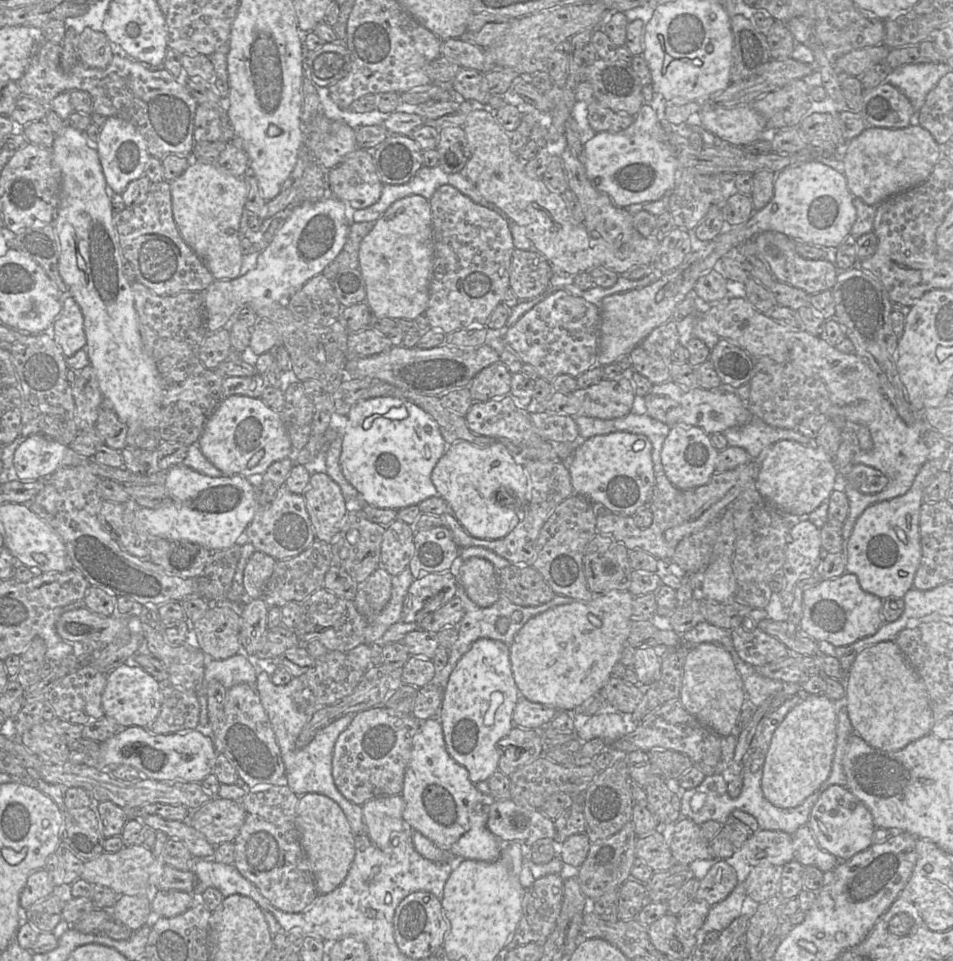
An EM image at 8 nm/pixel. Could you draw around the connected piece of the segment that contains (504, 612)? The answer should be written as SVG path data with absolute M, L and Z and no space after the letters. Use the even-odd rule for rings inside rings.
M459 586L456 592L456 596L461 599L462 606L464 608L464 616L457 625L458 628L458 639L452 648L449 650L449 659L447 664L443 667L441 671L438 671L435 679L431 682L432 684L438 684L443 689L445 689L449 676L456 667L460 658L470 650L472 645L480 638L488 638L493 640L499 640L511 645L517 632L528 622L528 620L538 614L541 614L547 611L550 608L555 606L570 604L575 601L571 597L563 595L555 595L555 597L547 603L544 603L539 606L528 606L523 607L512 603L507 597L500 594L499 599L489 607L480 607L476 605L466 594L465 589L462 586ZM506 617L510 618L510 623L507 631L504 634L501 634L496 627L496 623L499 618Z

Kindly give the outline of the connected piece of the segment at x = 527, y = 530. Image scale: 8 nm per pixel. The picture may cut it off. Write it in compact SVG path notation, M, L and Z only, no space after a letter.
M519 460L527 477L527 490L522 505L514 504L514 511L519 517L516 527L499 539L479 539L468 533L453 512L440 515L442 525L447 527L459 548L480 546L489 549L508 560L511 564L533 566L535 561L536 541L540 530L554 509L563 500L574 493L571 477L566 462L561 460Z

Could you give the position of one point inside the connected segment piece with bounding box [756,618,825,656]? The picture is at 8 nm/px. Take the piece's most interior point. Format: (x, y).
(787, 633)

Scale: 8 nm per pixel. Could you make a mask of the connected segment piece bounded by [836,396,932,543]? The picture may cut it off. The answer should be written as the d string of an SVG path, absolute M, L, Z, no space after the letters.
M883 396L881 399L856 400L841 407L846 420L845 427L857 424L866 426L871 434L873 447L870 450L858 448L852 458L851 466L865 464L880 470L888 478L888 484L880 492L865 494L856 490L851 483L843 480L836 488L841 488L849 502L849 511L842 525L844 543L848 541L854 524L863 511L870 505L904 495L912 486L915 477L931 454L923 441L923 435L932 427L926 419L916 418L914 423L907 425L897 413L890 401Z

